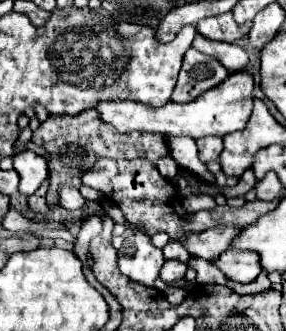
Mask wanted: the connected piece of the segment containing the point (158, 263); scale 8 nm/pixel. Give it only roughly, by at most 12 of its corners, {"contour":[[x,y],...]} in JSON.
{"contour":[[125,235],[117,251],[125,277],[153,287],[165,263],[147,235]]}

